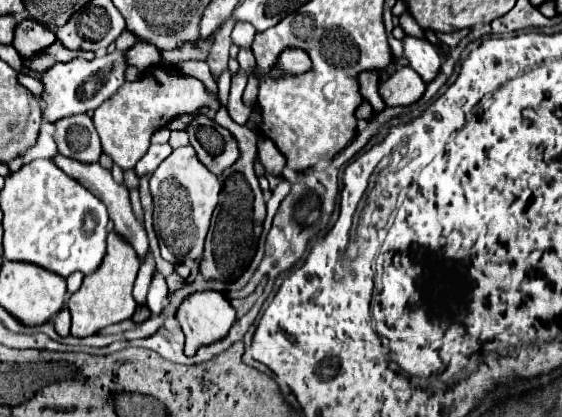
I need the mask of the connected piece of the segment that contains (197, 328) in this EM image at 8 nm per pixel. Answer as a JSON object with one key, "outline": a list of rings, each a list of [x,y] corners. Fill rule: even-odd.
{"outline":[[[203,290],[189,294],[175,314],[185,332],[185,354],[193,356],[199,346],[223,338],[235,322],[235,310],[221,292]]]}

